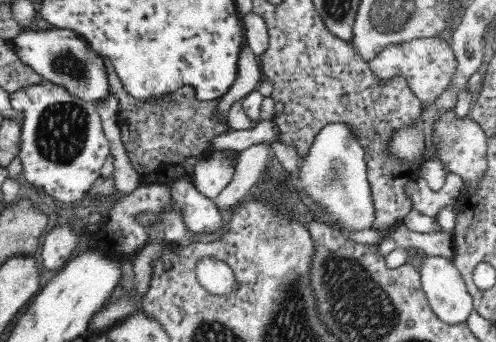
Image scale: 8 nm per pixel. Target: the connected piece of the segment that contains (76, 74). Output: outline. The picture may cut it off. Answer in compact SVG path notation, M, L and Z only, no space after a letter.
M28 27L7 42L24 66L32 69L42 80L64 88L70 96L100 106L112 95L107 65L81 34L56 27L45 30Z

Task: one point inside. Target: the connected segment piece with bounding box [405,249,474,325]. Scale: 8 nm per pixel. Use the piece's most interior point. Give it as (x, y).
(445, 288)

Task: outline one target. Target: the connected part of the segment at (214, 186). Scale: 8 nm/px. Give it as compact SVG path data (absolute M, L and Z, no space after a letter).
M220 151L205 155L194 164L192 170L191 184L203 198L209 200L216 199L232 183L233 170L220 161Z

